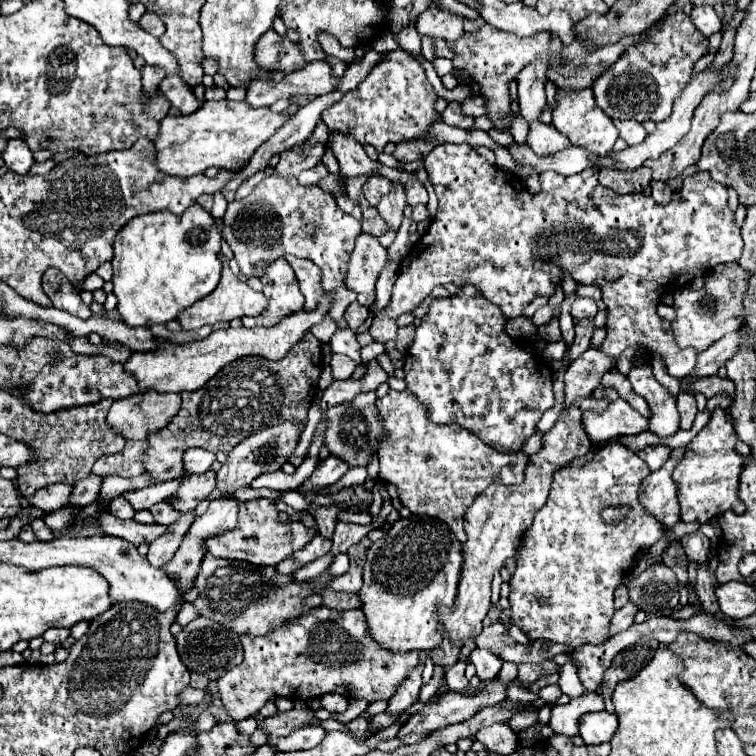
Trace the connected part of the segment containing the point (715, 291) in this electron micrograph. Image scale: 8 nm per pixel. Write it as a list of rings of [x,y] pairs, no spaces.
[[[732,262],[732,264],[718,264],[716,268],[712,268],[710,274],[704,276],[704,288],[694,292],[694,290],[682,290],[682,292],[676,292],[674,294],[674,310],[676,310],[676,320],[672,322],[672,330],[674,330],[674,336],[678,340],[678,346],[680,348],[696,348],[698,352],[706,350],[710,344],[718,342],[724,334],[728,332],[734,332],[738,328],[742,328],[746,324],[746,316],[744,316],[744,296],[746,296],[746,290],[748,290],[748,280],[750,280],[750,272],[744,270],[738,262]]]

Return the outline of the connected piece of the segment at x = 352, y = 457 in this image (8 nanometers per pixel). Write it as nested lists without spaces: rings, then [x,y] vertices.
[[[362,392],[354,396],[350,402],[342,402],[336,406],[328,406],[326,410],[326,428],[324,428],[324,446],[332,456],[346,462],[348,468],[362,466],[366,468],[370,460],[376,456],[380,442],[386,440],[386,432],[382,426],[382,418],[376,408],[376,392]]]

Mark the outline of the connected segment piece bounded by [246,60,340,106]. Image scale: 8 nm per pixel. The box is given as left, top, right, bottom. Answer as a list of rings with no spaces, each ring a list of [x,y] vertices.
[[[326,60],[310,62],[296,72],[274,72],[270,80],[256,80],[246,92],[248,104],[270,106],[280,98],[294,96],[324,96],[338,88],[340,76],[332,74]]]

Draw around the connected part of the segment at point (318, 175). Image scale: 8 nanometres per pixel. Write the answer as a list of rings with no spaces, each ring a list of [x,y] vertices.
[[[320,162],[320,164],[316,164],[314,168],[300,172],[298,180],[300,180],[302,186],[312,186],[312,184],[318,184],[318,180],[322,180],[322,176],[326,176],[326,172],[328,172],[326,166]]]

